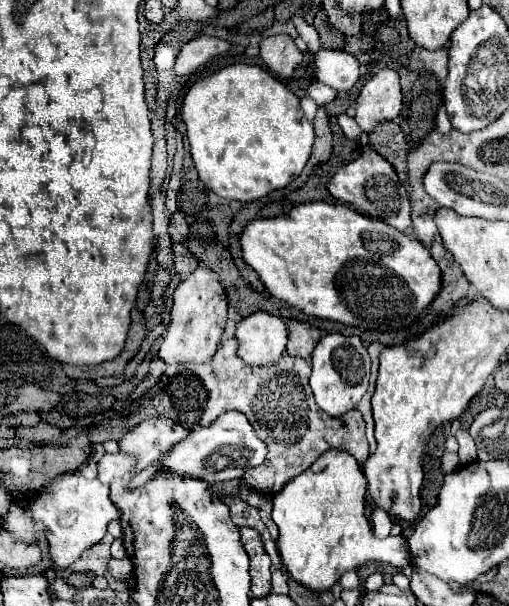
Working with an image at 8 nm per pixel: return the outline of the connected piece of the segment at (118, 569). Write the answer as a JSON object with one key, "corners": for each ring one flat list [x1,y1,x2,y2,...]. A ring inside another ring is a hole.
{"corners":[[111,558,111,560,109,560,109,568,111,568,111,572,113,572,115,576,119,576,123,582,127,582,125,578,133,572,133,564,131,564,129,558,123,558,123,560]]}

